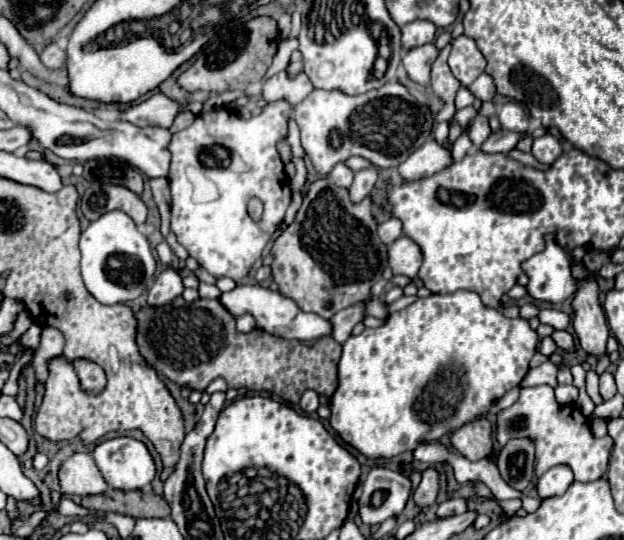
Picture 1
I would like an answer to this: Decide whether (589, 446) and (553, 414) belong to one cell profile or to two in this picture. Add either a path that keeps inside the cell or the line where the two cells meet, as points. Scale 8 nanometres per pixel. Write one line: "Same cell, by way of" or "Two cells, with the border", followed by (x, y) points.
Same cell, by way of (567, 436)

